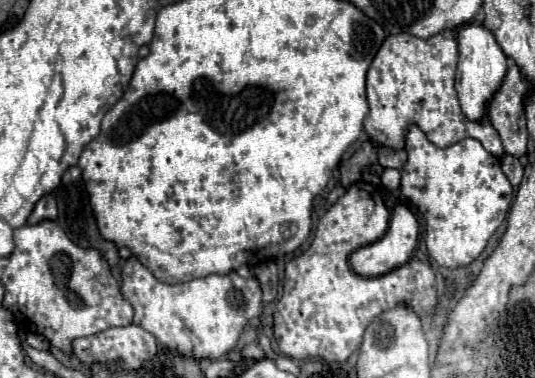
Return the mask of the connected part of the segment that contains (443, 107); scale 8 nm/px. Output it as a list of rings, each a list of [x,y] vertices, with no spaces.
[[[410,33],[388,35],[366,75],[370,113],[366,115],[364,129],[368,131],[370,139],[376,145],[402,149],[408,125],[416,123],[422,131],[428,131],[428,137],[436,147],[444,149],[466,137],[472,137],[478,139],[488,153],[502,157],[504,147],[498,131],[490,123],[472,123],[462,117],[454,89],[456,63],[458,45],[450,33],[438,33],[430,39],[418,39]]]

